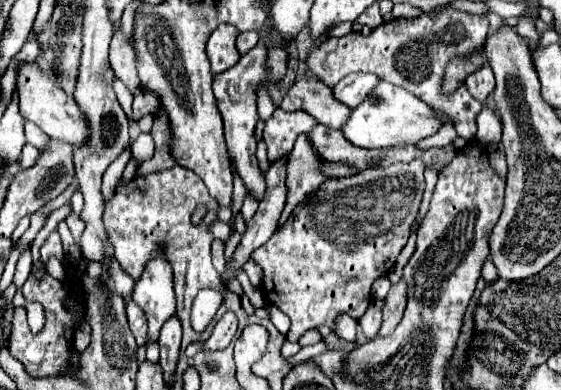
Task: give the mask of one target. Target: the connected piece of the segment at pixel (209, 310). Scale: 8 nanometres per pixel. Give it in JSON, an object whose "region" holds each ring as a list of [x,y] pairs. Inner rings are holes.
{"region":[[[200,290],[198,292],[194,306],[192,306],[192,328],[196,332],[202,332],[208,326],[208,322],[216,314],[220,302],[222,302],[222,296],[214,290]]]}

